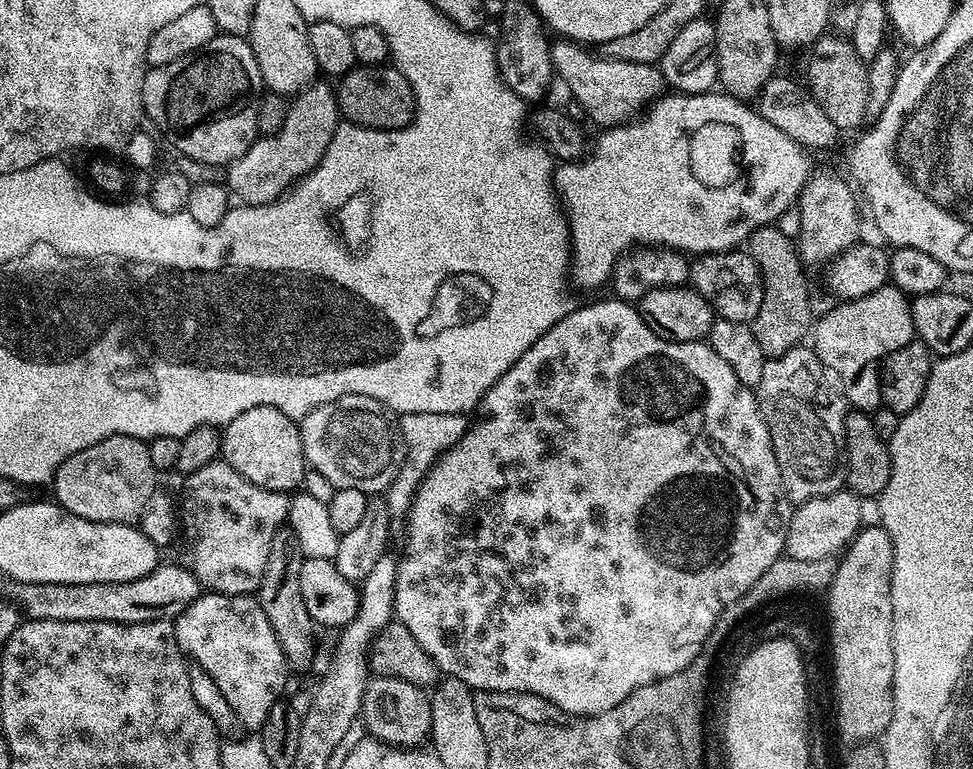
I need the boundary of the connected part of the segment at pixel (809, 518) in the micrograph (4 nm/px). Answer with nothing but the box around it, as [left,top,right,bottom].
[784,490,865,560]

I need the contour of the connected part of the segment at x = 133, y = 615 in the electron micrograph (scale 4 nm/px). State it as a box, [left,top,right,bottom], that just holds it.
[18,564,202,624]

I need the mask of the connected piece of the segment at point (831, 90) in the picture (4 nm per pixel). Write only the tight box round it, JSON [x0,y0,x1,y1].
[803,34,868,130]

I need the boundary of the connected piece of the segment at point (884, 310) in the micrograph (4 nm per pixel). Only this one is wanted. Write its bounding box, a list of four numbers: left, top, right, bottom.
[814,286,914,414]

